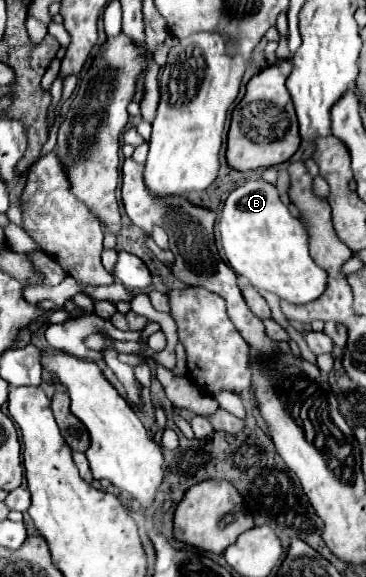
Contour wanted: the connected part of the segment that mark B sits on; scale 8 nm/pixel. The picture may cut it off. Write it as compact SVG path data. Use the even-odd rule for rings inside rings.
M251 180L235 188L219 212L219 230L227 264L257 290L275 292L289 304L307 304L323 294L327 272L309 256L305 224L289 212L273 184Z

